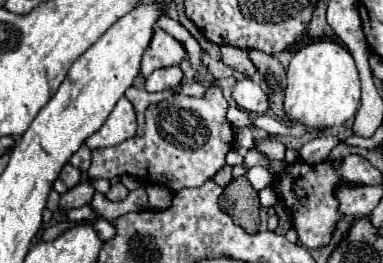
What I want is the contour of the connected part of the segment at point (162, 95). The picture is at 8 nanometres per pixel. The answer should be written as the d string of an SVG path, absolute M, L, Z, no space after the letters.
M132 86L132 88L126 90L124 96L132 102L132 106L134 106L134 110L136 110L136 116L138 116L138 122L144 122L144 110L146 110L150 104L156 104L156 102L162 102L162 100L168 99L172 94L170 90L150 93L142 90L142 88Z

